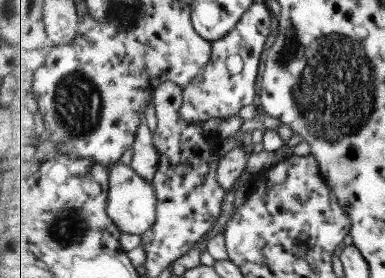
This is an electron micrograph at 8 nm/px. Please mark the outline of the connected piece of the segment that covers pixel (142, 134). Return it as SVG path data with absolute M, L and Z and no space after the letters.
M146 119L142 120L140 129L138 130L137 140L134 144L134 161L130 167L136 170L146 181L154 181L156 173L158 173L158 151L154 147L154 132L148 127Z

